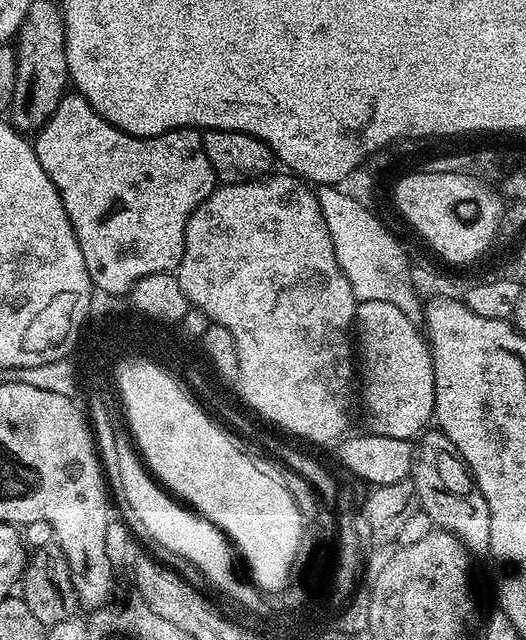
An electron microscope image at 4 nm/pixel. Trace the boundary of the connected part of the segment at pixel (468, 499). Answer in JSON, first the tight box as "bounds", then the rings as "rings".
{"bounds":[410,430,490,553],"rings":[[[428,430],[419,437],[414,448],[410,479],[416,487],[419,507],[426,514],[430,514],[437,529],[458,537],[469,553],[488,552],[490,512],[486,506],[486,498],[482,498],[482,494],[476,489],[476,480],[456,452],[454,442],[450,442],[444,432]]]}

